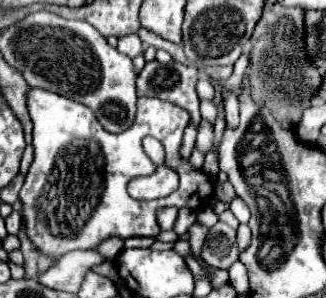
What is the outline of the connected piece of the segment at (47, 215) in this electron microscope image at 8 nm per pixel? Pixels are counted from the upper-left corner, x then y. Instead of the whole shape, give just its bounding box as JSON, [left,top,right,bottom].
[21,88,213,256]

